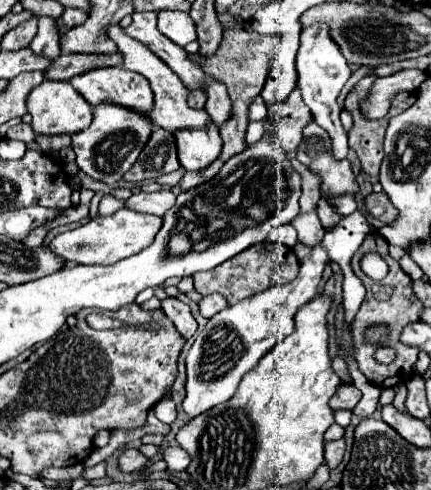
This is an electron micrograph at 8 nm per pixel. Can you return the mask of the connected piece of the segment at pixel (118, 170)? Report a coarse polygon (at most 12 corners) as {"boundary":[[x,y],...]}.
{"boundary":[[97,105],[71,135],[77,165],[113,185],[137,161],[151,119]]}

